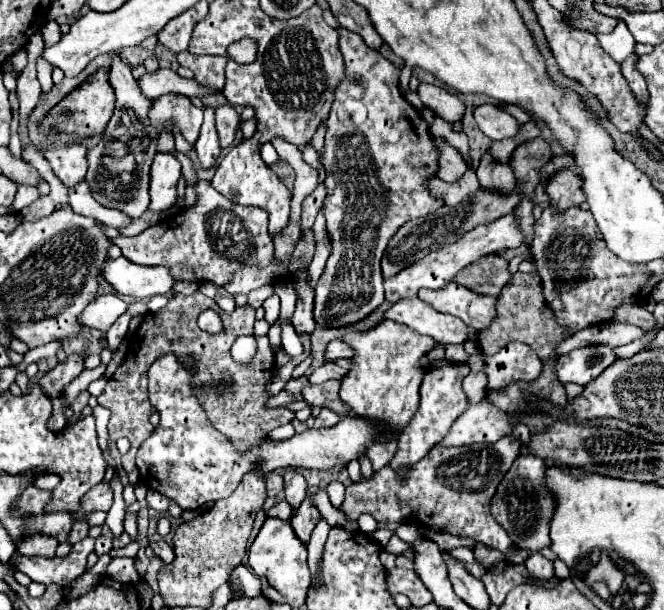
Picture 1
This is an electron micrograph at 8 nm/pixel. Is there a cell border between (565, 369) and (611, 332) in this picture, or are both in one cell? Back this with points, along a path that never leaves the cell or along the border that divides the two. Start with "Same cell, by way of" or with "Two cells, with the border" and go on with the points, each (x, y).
Two cells, with the border (557, 358), (563, 357), (564, 355), (569, 355), (569, 352), (575, 351), (576, 349), (581, 349), (582, 347), (606, 346), (613, 348)

